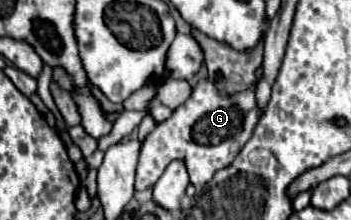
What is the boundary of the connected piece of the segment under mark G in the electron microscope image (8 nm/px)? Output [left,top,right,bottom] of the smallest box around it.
[136,80,260,190]

